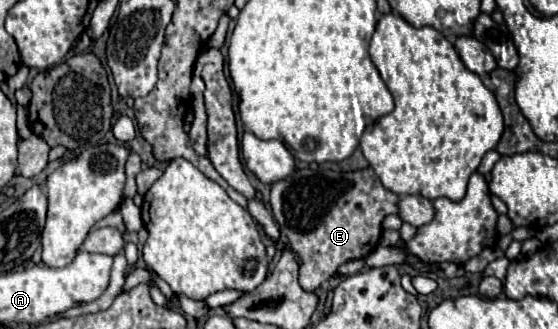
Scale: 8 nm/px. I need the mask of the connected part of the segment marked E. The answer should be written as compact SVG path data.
M371 168L355 170L355 172L311 172L297 170L291 178L279 180L271 186L271 210L275 220L279 222L281 234L287 236L291 248L301 256L303 264L299 268L299 280L305 290L315 290L323 282L331 280L337 268L349 260L367 258L379 244L383 236L383 220L389 214L397 214L399 196L391 190L385 190L381 180Z

